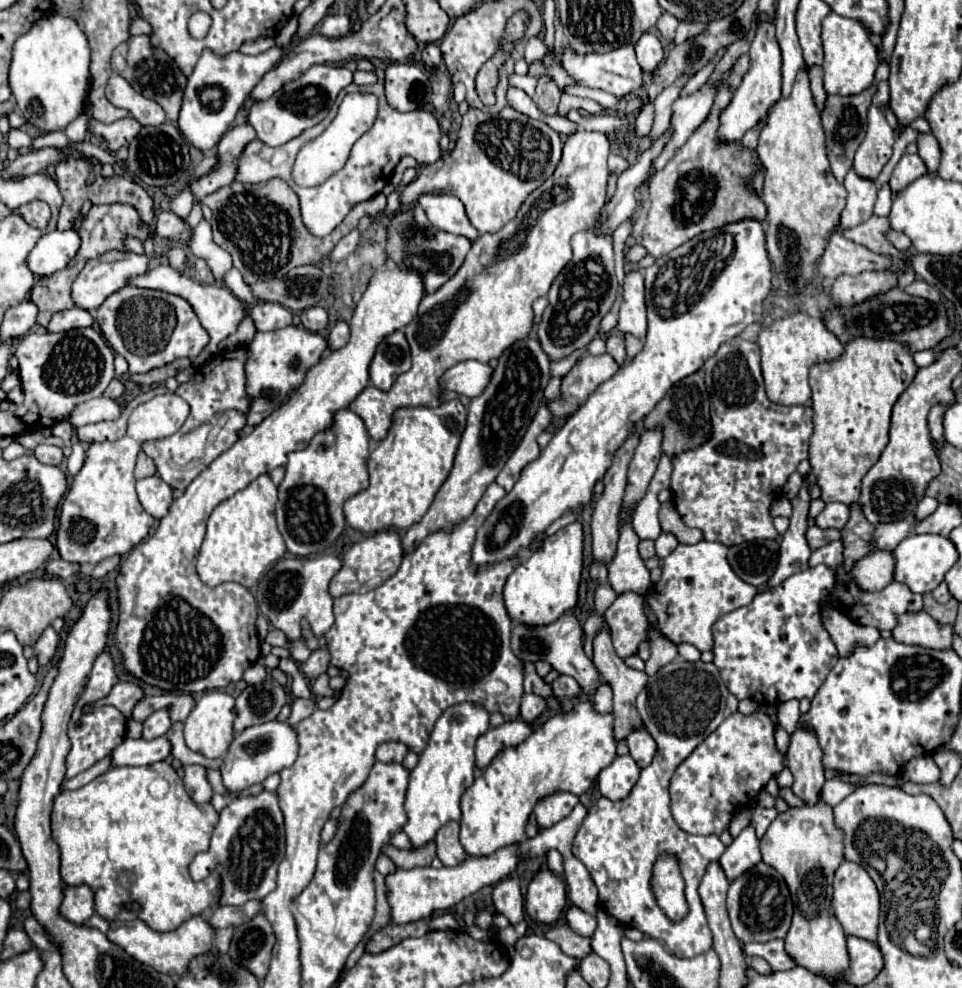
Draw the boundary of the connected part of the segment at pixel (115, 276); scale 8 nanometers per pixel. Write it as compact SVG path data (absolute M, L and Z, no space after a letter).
M111 251L109 255L101 255L101 259L91 259L83 271L77 275L71 295L77 307L93 311L97 309L111 293L123 289L125 285L129 285L129 279L139 277L147 271L147 257L145 255L135 255L135 253L119 253L119 251Z

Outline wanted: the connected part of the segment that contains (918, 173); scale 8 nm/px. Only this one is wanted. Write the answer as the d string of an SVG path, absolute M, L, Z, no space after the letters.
M905 153L901 157L901 161L897 163L893 175L891 175L891 181L889 181L889 187L891 187L891 193L893 197L897 193L901 193L907 185L911 185L915 179L923 177L927 173L927 167L923 163L923 159L919 155L909 155Z

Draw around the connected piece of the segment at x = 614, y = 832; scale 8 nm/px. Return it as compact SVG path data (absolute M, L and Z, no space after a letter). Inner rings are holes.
M675 659L649 677L645 689L637 695L637 711L645 729L657 743L657 753L649 767L641 771L631 795L621 801L601 797L587 813L573 841L573 855L587 867L599 889L599 907L621 921L623 927L637 927L645 935L661 941L677 957L693 957L711 949L711 931L697 887L709 863L719 861L725 845L719 837L701 837L685 833L671 817L669 781L677 765L705 741L723 721L737 711L737 699L729 693L713 663ZM661 855L677 857L685 881L685 899L689 911L683 919L671 921L657 905L653 893L653 865Z

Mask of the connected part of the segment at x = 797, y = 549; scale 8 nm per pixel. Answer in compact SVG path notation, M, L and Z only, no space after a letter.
M805 479L803 489L799 491L799 495L791 501L793 505L793 515L791 515L791 525L787 529L787 533L783 535L781 541L781 551L779 551L779 563L775 573L771 575L771 579L767 581L769 587L777 587L781 585L789 575L795 575L797 571L803 571L809 561L811 549L807 545L805 533L807 533L807 511L809 511L809 481Z

